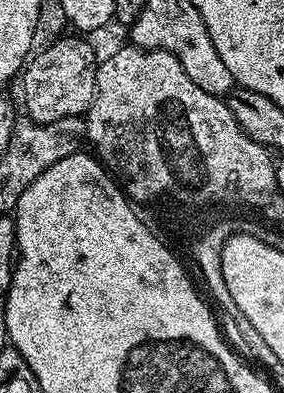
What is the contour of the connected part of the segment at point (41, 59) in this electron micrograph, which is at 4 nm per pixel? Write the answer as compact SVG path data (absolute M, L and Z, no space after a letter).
M73 36L77 38L58 37L56 42L52 42L47 48L36 51L26 61L20 75L21 82L21 98L25 101L25 110L28 121L42 122L43 124L51 124L55 120L63 120L64 118L80 118L89 109L89 105L93 102L95 96L95 80L97 79L97 68L99 65L99 57L93 51L93 46L89 42L84 42L84 37Z

